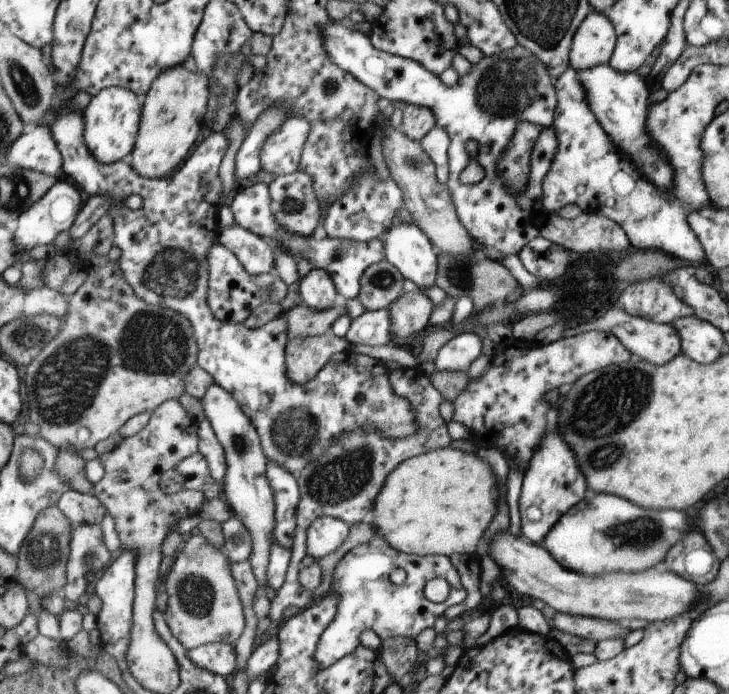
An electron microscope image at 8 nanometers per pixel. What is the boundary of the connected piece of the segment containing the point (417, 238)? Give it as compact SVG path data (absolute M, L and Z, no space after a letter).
M406 222L393 224L381 236L381 244L384 244L384 259L400 272L403 279L411 280L422 293L425 288L433 286L437 270L435 248L415 224Z

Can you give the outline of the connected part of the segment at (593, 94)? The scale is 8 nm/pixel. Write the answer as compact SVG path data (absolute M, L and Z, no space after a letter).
M609 64L587 70L575 71L579 84L583 86L584 102L595 115L611 144L616 145L629 160L635 161L644 170L645 177L651 180L661 192L671 192L675 183L675 170L669 164L668 155L649 136L647 129L649 87L637 73L617 72Z

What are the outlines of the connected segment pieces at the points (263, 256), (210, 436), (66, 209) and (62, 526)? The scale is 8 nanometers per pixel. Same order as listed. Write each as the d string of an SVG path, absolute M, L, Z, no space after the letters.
M239 224L231 228L223 227L220 243L236 253L250 276L273 271L275 257L272 244L265 238L257 236L257 233Z
M209 419L200 422L198 427L200 428L199 451L207 459L211 476L215 478L215 482L223 485L225 474L227 474L227 461L223 445L219 442Z
M57 181L52 190L48 192L39 202L33 204L27 212L18 220L18 227L14 232L17 248L21 250L31 250L37 248L39 244L50 244L61 232L71 231L79 221L80 211L84 207L81 190L77 190L73 184Z
M45 508L32 531L29 532L25 546L18 554L18 582L39 597L51 596L61 591L68 583L68 562L71 555L73 528L69 517L59 508Z

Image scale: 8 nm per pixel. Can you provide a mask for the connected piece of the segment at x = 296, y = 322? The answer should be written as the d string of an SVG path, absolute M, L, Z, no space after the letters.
M336 301L327 310L316 310L307 308L305 304L298 304L283 312L288 317L288 338L297 336L319 336L329 329L331 324L347 310L345 304Z

